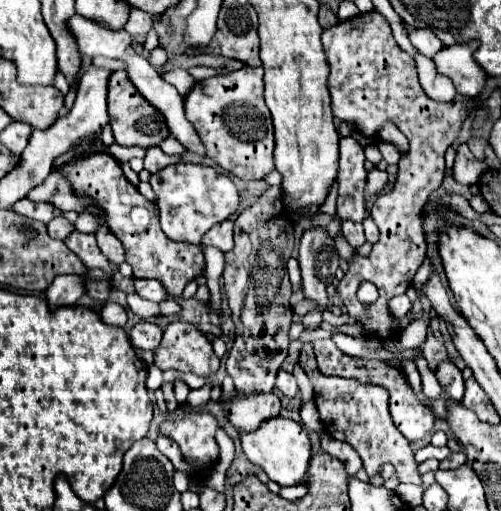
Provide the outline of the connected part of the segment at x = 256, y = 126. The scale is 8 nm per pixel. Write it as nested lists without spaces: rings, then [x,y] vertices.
[[[241,67],[235,73],[195,83],[185,95],[185,115],[205,143],[207,157],[223,171],[245,181],[265,179],[273,165],[273,123],[263,101],[263,67]]]

